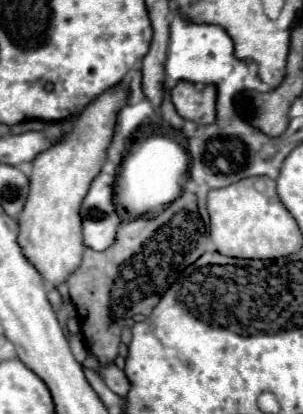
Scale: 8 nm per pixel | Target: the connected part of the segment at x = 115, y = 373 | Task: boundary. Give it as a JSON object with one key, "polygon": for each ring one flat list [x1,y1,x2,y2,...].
{"polygon":[[108,362,108,364,104,366,102,378,104,378,106,386,108,386,112,392,116,392,118,396,122,396,122,398,124,398,124,396,128,394,128,388,130,388,128,378,124,376,124,372,122,372,114,362]]}

